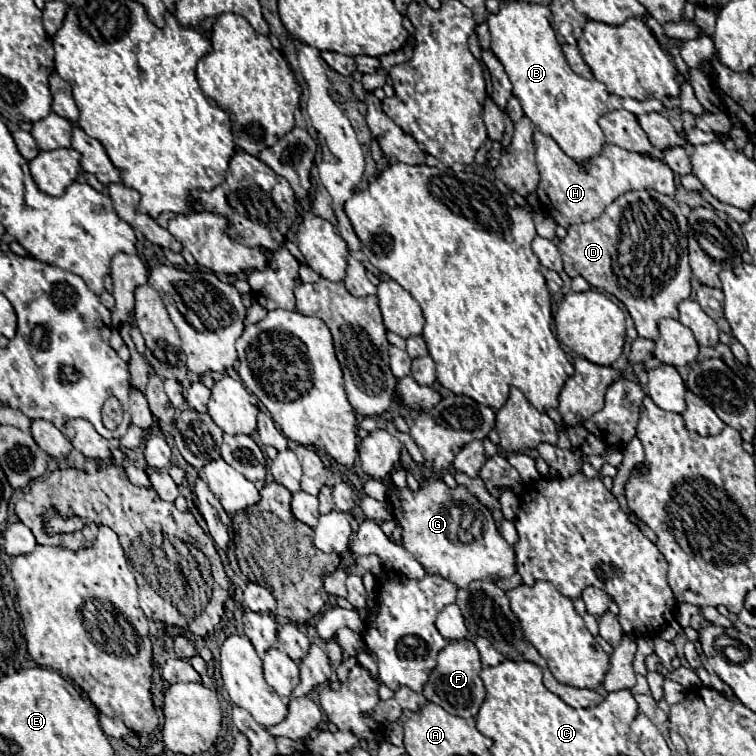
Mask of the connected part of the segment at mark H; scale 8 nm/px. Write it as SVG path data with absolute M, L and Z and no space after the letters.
M540 130L534 132L534 146L536 146L536 166L540 170L540 188L544 190L548 212L552 214L554 222L560 226L582 224L592 218L598 218L606 206L610 206L618 196L630 190L656 190L668 196L676 194L674 186L674 172L664 164L664 160L656 156L644 156L638 152L628 152L620 146L606 144L600 156L588 160L588 172L582 166L566 156L562 148Z

